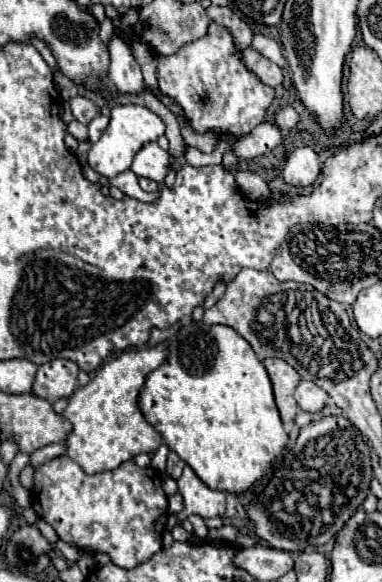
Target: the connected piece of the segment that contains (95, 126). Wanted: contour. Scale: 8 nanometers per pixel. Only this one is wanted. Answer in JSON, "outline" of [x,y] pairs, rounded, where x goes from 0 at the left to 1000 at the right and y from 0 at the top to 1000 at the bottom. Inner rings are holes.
{"outline":[[[254,198],[233,215],[228,215],[228,222],[233,222],[233,239],[238,239],[238,246],[249,246],[249,242],[259,242],[259,235],[264,235],[264,229],[270,229],[270,222],[285,215],[285,201],[280,198]]]}

